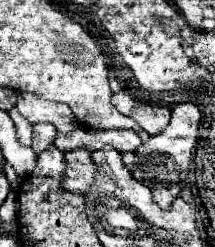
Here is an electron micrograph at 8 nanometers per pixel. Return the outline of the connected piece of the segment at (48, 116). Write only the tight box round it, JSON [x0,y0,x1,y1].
[17,93,73,133]

